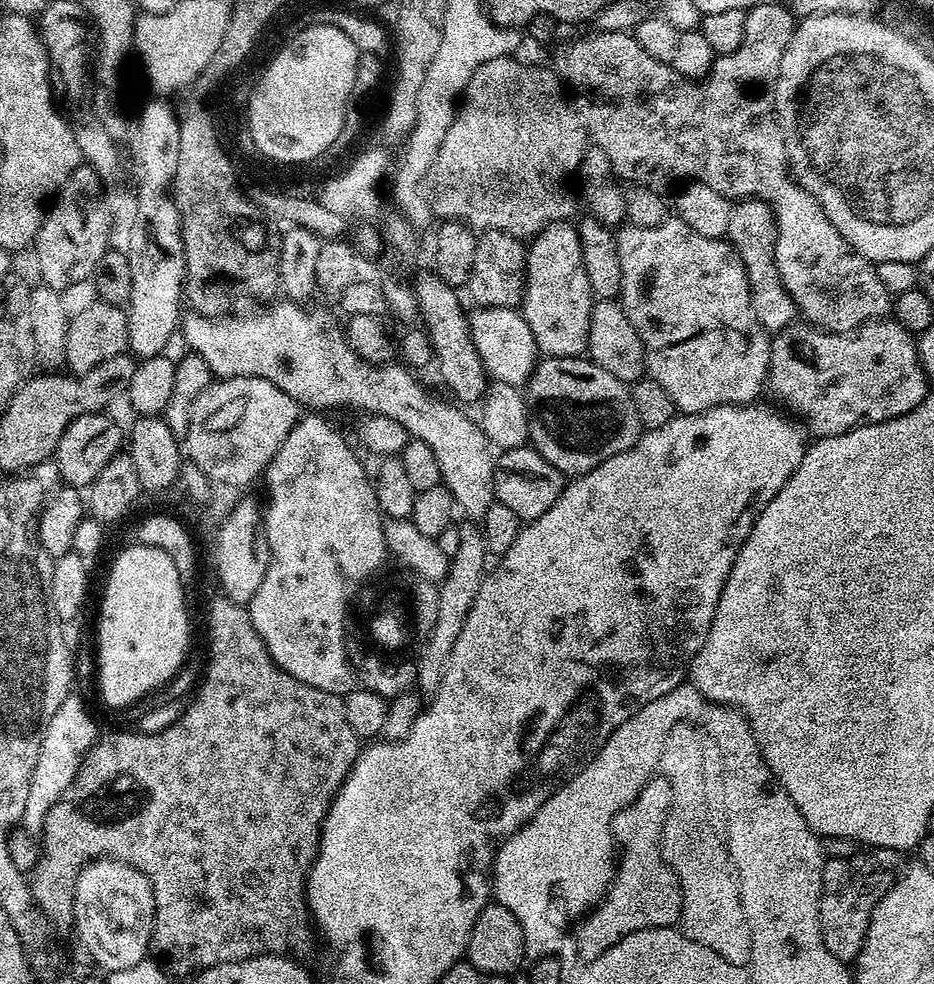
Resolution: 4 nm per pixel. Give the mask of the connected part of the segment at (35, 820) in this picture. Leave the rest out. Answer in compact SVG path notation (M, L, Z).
M68 695L62 702L62 706L58 706L54 718L50 718L46 726L46 734L38 750L38 766L34 766L34 774L30 778L30 798L26 798L26 810L22 821L23 827L33 834L43 829L48 811L59 800L64 799L64 793L76 781L84 755L92 749L92 745L98 739L96 720L88 713L83 698L76 695Z

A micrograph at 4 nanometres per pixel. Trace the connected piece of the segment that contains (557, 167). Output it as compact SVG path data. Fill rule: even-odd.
M515 55L490 58L490 62L482 62L482 66L474 70L474 78L470 78L470 82L464 87L464 94L459 101L456 116L452 120L450 130L446 130L446 138L442 138L442 146L438 146L438 154L430 169L430 180L432 176L430 203L433 217L441 221L459 220L461 224L466 224L473 230L502 230L511 236L531 238L548 224L568 220L571 217L572 196L567 192L568 179L571 176L573 179L584 157L586 133L584 124L580 120L580 113L576 111L573 101L566 95L566 88L561 77L559 80L548 68L539 68L536 64L523 64L522 61L516 59L520 58Z

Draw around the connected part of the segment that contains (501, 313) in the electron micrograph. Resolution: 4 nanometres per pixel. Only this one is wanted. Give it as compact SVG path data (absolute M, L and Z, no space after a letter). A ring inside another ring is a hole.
M477 307L475 311L468 317L468 329L474 350L478 350L478 358L482 358L482 366L489 377L515 388L527 385L538 363L538 353L534 334L530 334L530 326L523 315L516 308Z

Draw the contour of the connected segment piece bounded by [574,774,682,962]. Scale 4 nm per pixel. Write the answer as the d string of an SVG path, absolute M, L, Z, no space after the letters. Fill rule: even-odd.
M659 774L651 776L632 803L612 819L612 838L624 853L619 853L616 874L604 893L603 900L579 921L574 932L576 955L587 962L606 954L610 946L622 942L626 934L647 928L670 928L679 921L682 910L680 883L666 866L660 849L660 835L664 829L664 815L672 801L670 782Z

